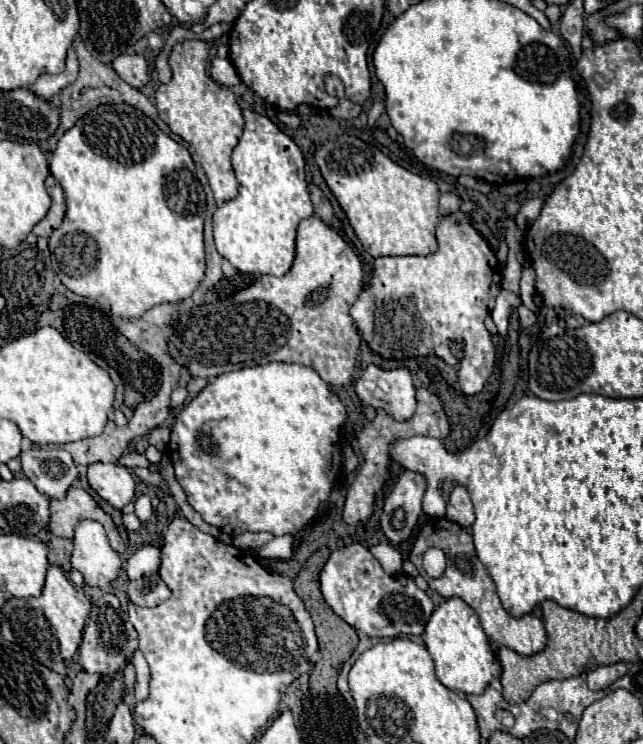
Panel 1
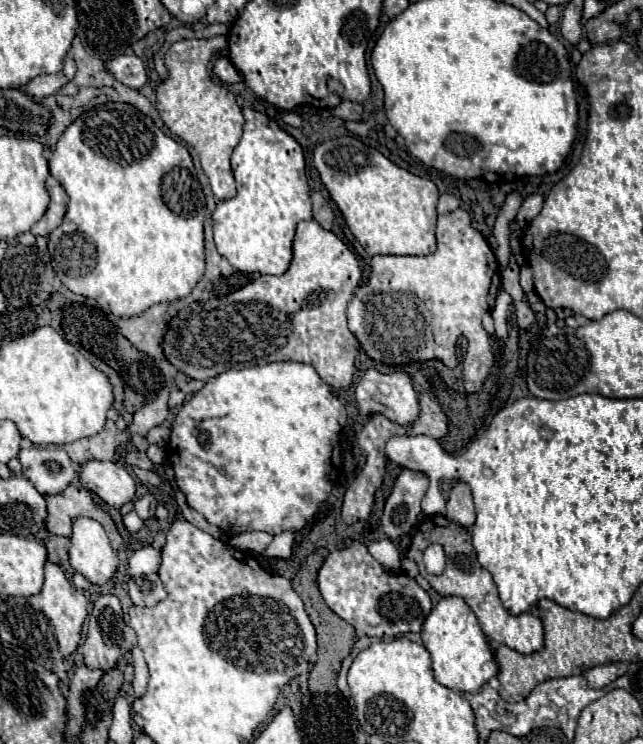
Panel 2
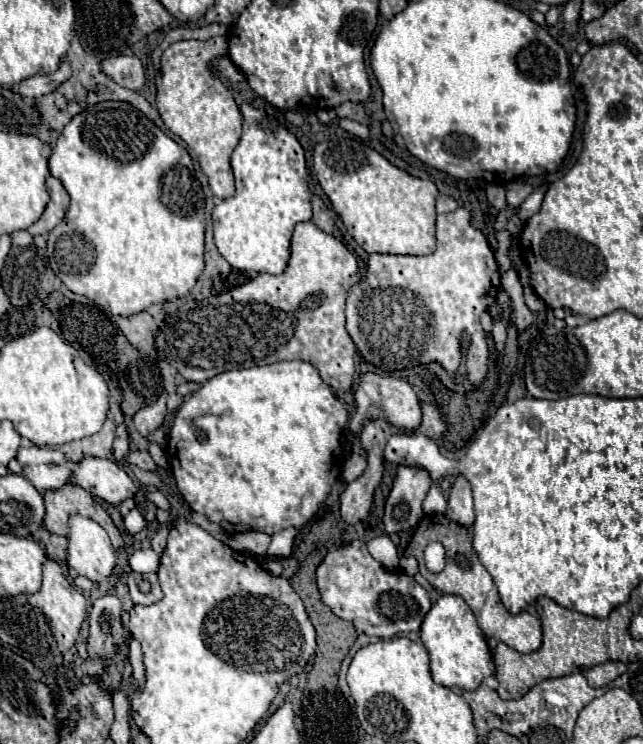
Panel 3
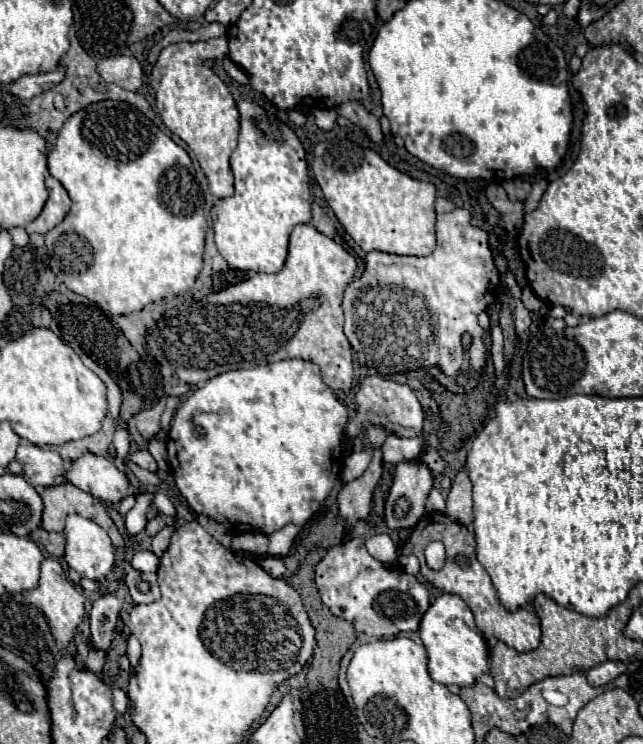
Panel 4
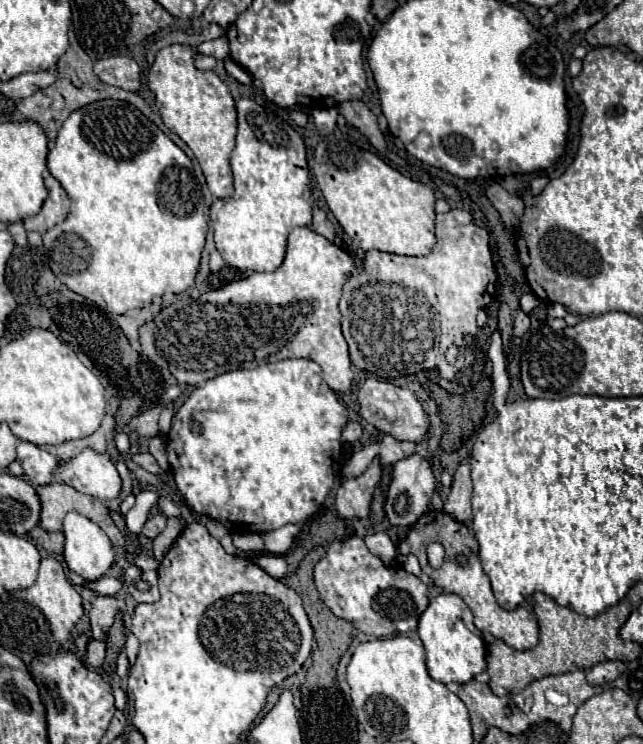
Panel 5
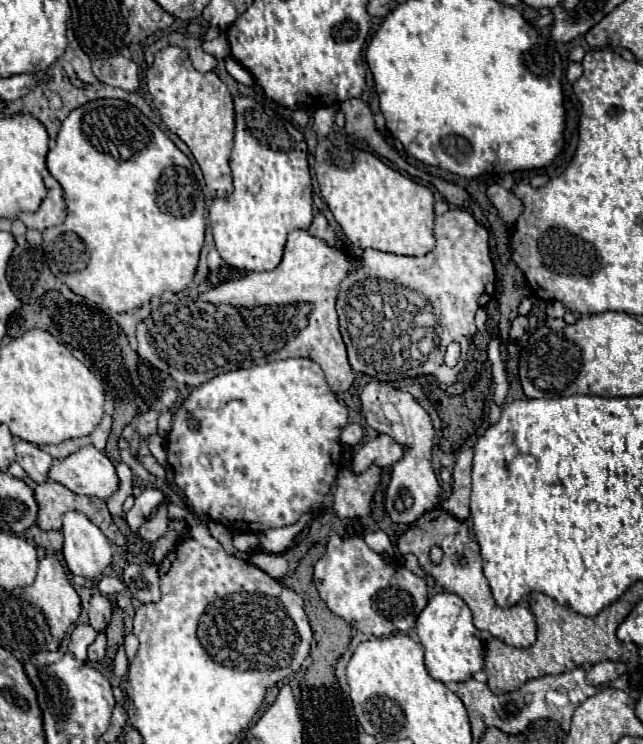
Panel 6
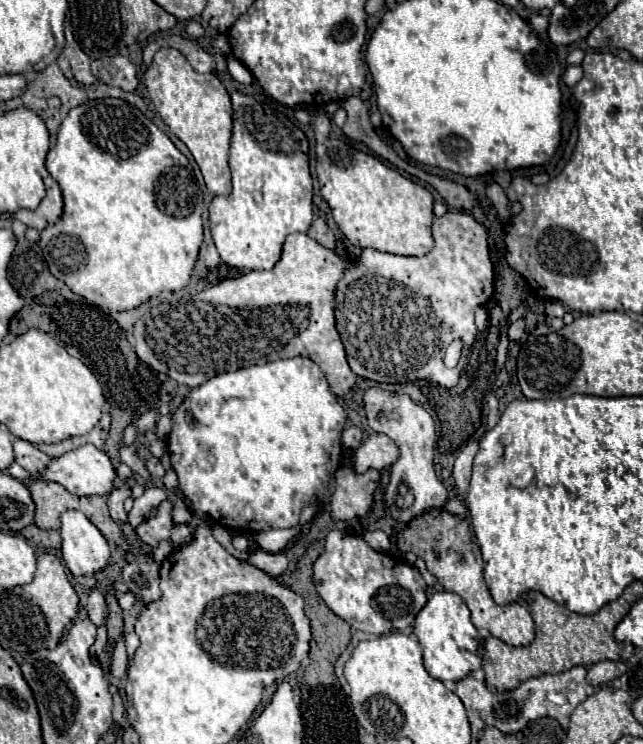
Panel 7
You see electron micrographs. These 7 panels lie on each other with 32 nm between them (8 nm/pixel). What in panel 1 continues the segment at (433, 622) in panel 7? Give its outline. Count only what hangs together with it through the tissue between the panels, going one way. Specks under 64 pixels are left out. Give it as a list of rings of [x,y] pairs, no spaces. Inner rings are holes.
[[[446,598],[434,608],[426,622],[422,640],[432,654],[436,678],[454,692],[482,694],[492,678],[500,676],[500,662],[496,660],[494,648],[484,634],[476,612],[462,598]]]

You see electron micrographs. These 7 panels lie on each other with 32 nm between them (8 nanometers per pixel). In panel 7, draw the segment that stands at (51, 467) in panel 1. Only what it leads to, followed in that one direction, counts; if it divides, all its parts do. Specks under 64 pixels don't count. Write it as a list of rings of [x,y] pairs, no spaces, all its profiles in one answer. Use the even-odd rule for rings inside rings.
[[[20,438],[14,440],[14,454],[16,454],[16,462],[32,474],[42,470],[50,462],[50,458],[44,452],[40,452],[34,444]]]

